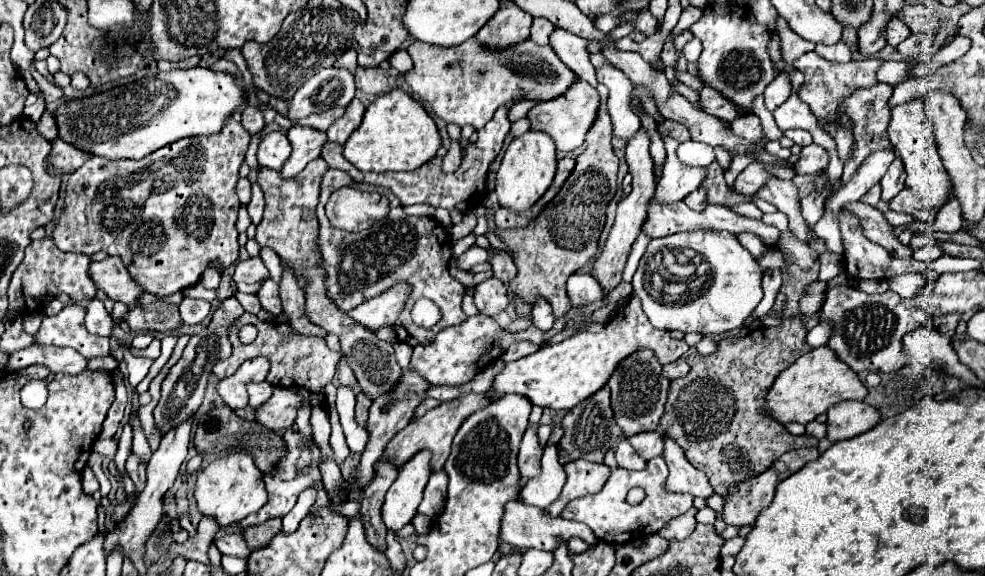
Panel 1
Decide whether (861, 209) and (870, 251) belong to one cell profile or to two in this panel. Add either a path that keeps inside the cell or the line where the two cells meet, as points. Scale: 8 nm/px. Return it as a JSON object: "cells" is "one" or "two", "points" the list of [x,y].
{"cells":"two","points":[[846,207],[848,211],[852,212],[852,215],[857,215],[860,218],[864,235],[869,240],[880,244],[890,253]]}

